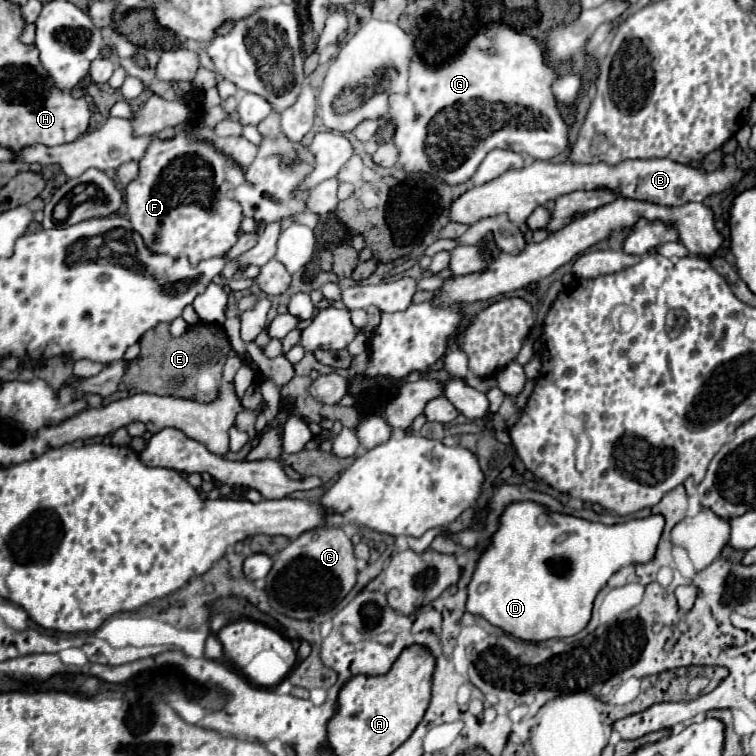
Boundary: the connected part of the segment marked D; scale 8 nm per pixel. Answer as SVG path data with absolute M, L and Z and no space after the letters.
M537 501L509 503L499 515L499 529L489 539L483 555L479 555L475 573L467 587L467 611L483 615L491 625L523 639L545 641L555 637L573 637L587 627L597 593L607 585L613 573L621 567L647 563L655 557L659 537L663 533L665 517L651 515L645 519L631 519L617 525L603 525L585 521L575 515L549 511Z

